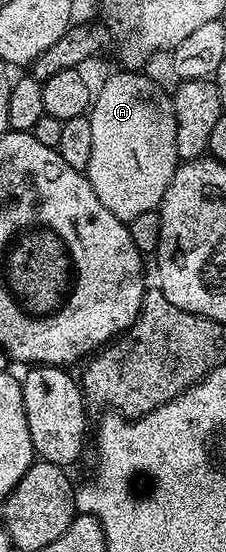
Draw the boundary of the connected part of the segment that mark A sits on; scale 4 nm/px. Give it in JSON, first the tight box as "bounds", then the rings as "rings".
{"bounds":[87,69,179,221],"rings":[[[120,69],[101,88],[96,88],[95,98],[92,100],[91,106],[87,112],[91,121],[91,161],[87,168],[87,178],[91,189],[95,189],[95,197],[99,197],[99,201],[103,201],[103,209],[107,209],[116,219],[128,221],[139,217],[139,213],[147,213],[148,211],[157,211],[161,206],[163,197],[167,193],[167,185],[171,185],[171,177],[176,173],[179,160],[177,150],[175,149],[175,109],[173,108],[173,100],[170,92],[164,91],[159,84],[147,76],[141,75],[137,69]]]}

